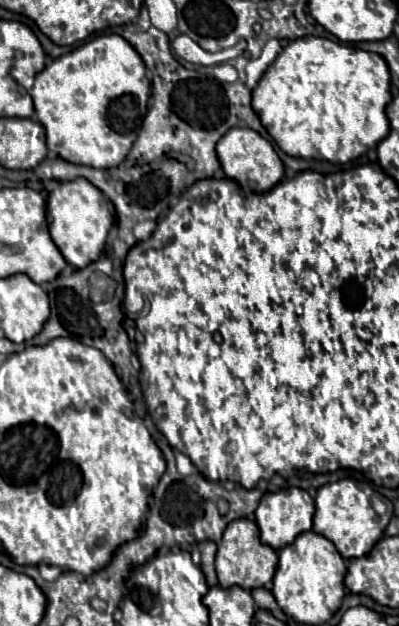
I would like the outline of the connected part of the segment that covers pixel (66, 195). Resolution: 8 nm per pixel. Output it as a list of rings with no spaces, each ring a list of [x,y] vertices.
[[[86,178],[60,182],[58,188],[54,188],[48,196],[48,222],[50,236],[60,248],[66,262],[76,268],[86,268],[100,258],[108,240],[108,232],[112,228],[108,198]]]

